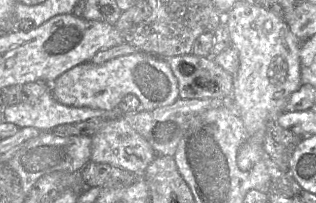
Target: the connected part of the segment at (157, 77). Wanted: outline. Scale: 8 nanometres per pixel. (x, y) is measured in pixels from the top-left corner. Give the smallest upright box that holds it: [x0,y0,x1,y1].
[51,51,179,110]

